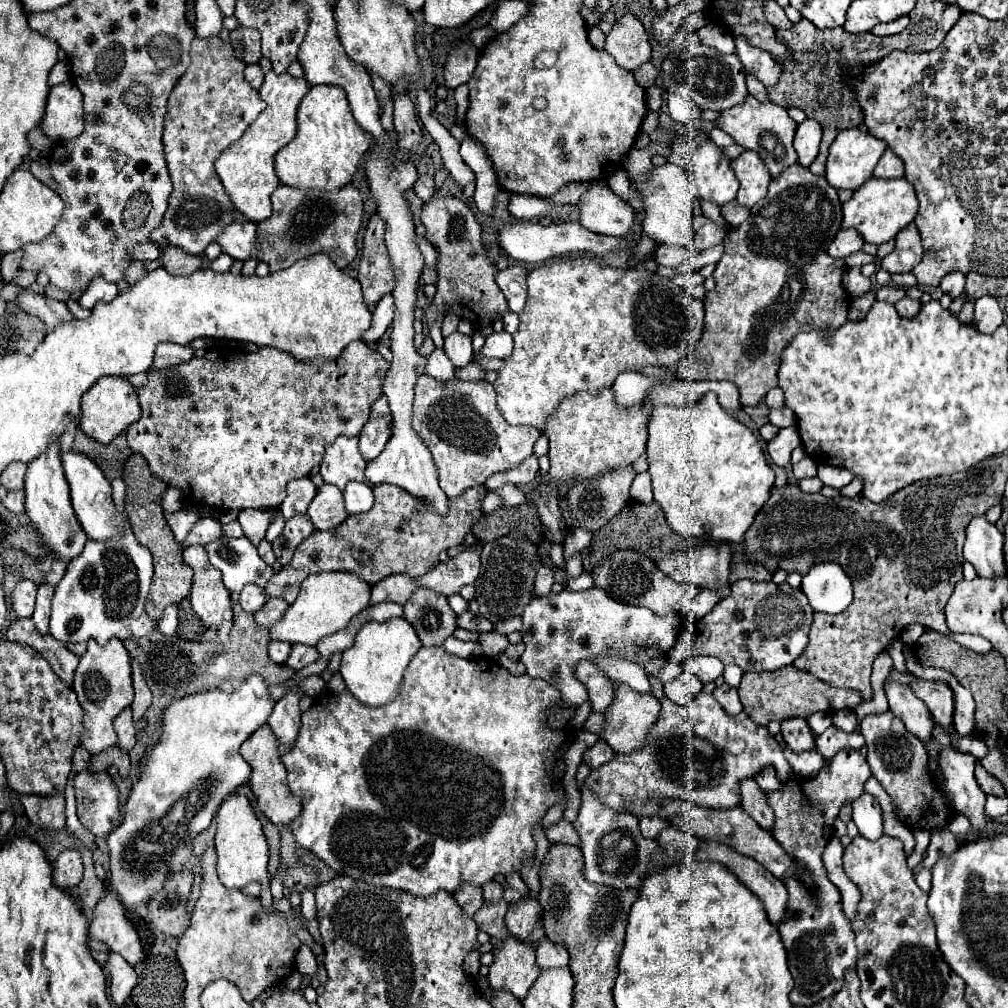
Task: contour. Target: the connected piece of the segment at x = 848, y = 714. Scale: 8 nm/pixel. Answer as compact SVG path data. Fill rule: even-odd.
M842 709L832 716L832 724L847 733L855 732L858 728L856 714L853 710Z

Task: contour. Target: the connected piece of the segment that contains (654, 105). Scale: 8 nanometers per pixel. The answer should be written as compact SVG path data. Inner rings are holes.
M651 85L651 87L647 89L647 107L649 107L651 111L659 111L661 105L663 105L663 91L661 91L659 87Z

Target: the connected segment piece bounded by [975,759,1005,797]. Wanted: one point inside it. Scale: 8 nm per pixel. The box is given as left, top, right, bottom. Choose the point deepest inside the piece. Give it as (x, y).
(988, 783)

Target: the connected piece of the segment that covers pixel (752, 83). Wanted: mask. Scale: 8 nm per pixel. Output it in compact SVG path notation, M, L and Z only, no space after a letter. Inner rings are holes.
M747 75L747 79L749 79L749 91L751 91L751 95L753 95L755 99L759 99L761 103L767 103L767 101L769 101L767 89L765 89L757 79L751 79L749 75Z

